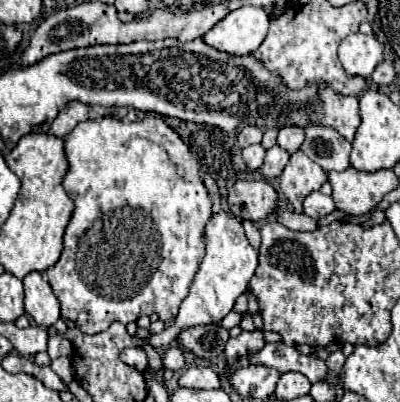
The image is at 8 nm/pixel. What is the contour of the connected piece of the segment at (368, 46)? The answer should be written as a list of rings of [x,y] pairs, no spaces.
[[[351,33],[339,45],[339,61],[349,75],[367,79],[383,59],[383,47],[375,35]]]

